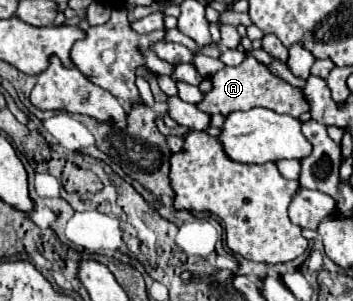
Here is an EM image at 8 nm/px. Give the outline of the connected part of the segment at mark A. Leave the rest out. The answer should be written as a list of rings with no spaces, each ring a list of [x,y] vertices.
[[[247,57],[237,67],[223,67],[215,75],[211,75],[213,89],[203,93],[203,101],[197,103],[197,107],[203,113],[221,113],[227,115],[229,111],[239,109],[251,109],[251,107],[267,107],[277,113],[287,113],[295,119],[299,119],[303,113],[311,111],[311,103],[307,103],[307,97],[303,95],[303,89],[293,87],[285,79],[277,77],[269,65],[259,63],[255,57]]]

